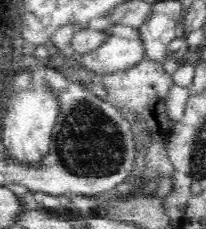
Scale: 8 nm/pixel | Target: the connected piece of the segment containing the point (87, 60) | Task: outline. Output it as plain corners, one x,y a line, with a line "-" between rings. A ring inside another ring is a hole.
111,34
95,51
82,54
79,65
98,74
124,71
140,63
146,55
144,41

